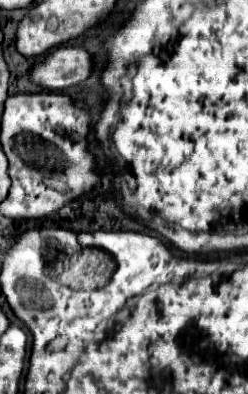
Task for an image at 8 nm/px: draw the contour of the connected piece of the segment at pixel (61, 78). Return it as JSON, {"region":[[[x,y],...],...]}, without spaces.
{"region":[[[60,47],[42,63],[34,65],[30,77],[36,85],[56,91],[86,81],[92,73],[92,55],[80,47]]]}

